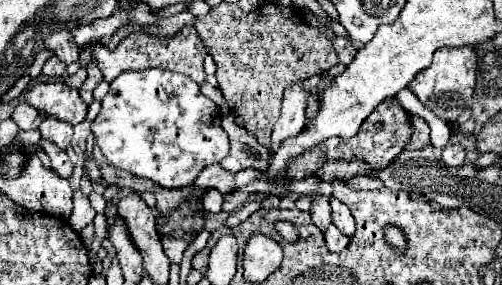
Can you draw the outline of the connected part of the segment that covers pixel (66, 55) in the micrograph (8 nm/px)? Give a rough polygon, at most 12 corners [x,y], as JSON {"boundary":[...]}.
{"boundary":[[68,30],[50,34],[46,48],[64,64],[78,62]]}

